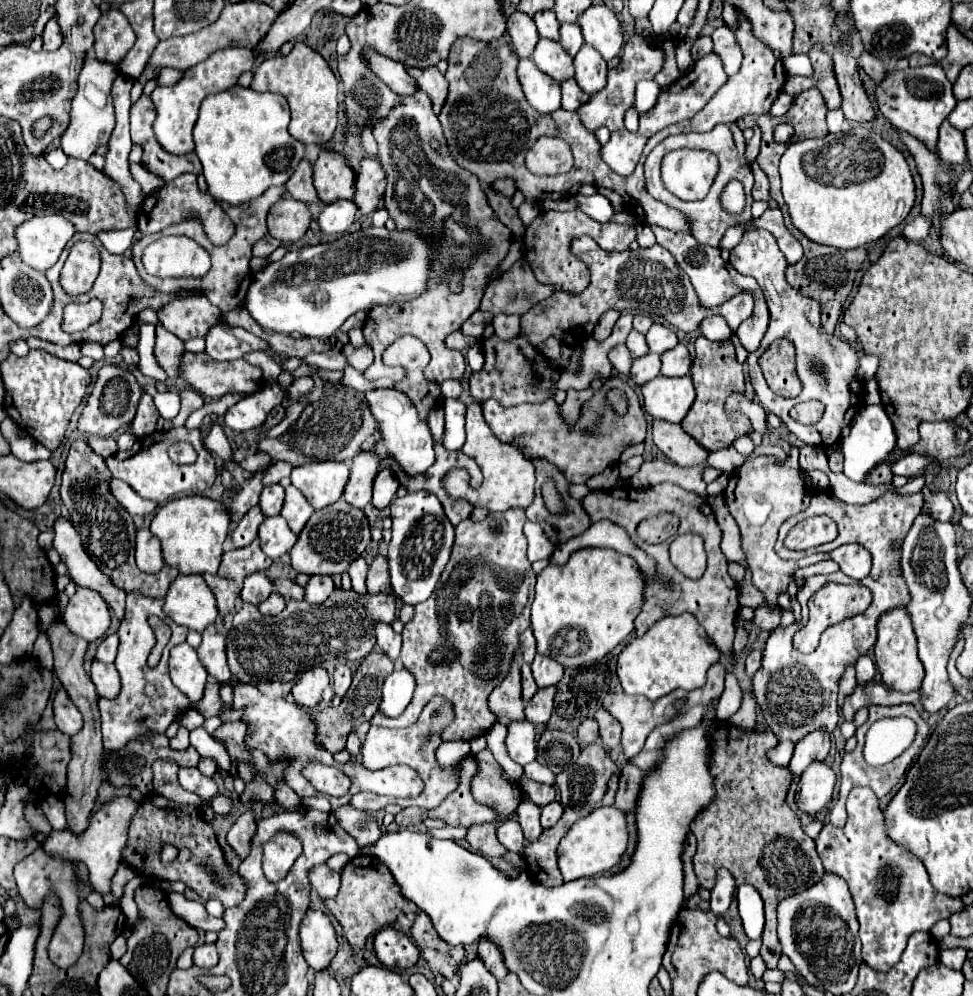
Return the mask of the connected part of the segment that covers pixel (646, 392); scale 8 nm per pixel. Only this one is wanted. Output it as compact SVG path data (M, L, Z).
M656 376L642 386L642 396L648 414L660 420L668 420L672 424L680 424L694 402L692 378Z

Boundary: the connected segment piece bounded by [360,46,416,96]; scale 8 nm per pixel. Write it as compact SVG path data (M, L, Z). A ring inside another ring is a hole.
M364 46L362 52L360 52L360 58L366 62L368 70L378 76L390 90L394 90L396 94L402 94L402 96L410 96L414 90L416 90L416 84L414 80L406 74L406 66L396 62L396 60L390 60L388 56L372 50L370 46Z

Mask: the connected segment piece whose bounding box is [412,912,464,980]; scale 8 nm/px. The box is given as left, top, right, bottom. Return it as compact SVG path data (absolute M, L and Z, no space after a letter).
M424 912L416 914L412 926L412 938L420 948L424 960L428 962L430 970L442 974L446 980L452 980L458 974L460 964L464 960L464 948L450 946L444 940L440 940L440 936L430 924L430 918Z

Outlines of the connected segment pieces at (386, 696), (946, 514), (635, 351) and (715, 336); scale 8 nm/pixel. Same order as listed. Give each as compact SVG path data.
M396 668L384 682L382 690L382 702L380 702L380 712L388 718L400 716L406 706L410 704L414 694L414 678L408 670Z
M924 488L922 494L924 494L922 512L928 512L930 516L934 516L934 520L940 520L940 522L952 520L954 508L952 508L952 502L948 500L946 492L934 492L930 488Z
M632 330L632 332L628 334L626 346L628 346L628 350L630 350L630 356L632 356L632 358L640 358L640 356L646 356L646 354L648 354L646 338L644 338L640 332L636 332L636 330Z
M708 316L700 322L700 334L704 334L712 342L722 342L722 340L728 340L734 332L728 328L722 316Z

